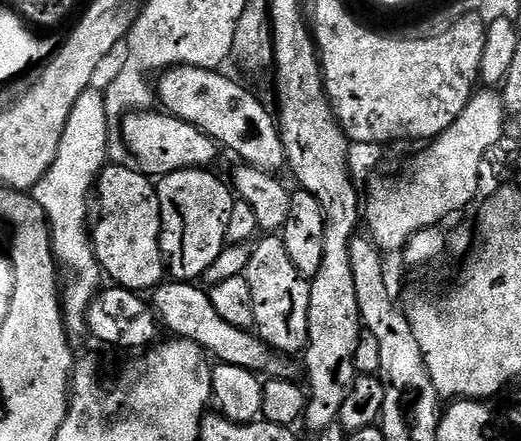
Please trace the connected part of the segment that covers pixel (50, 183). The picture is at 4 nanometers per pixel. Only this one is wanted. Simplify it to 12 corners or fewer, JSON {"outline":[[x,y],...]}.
{"outline":[[104,90],[75,101],[32,189],[64,276],[61,314],[86,338],[103,272],[91,192],[107,163]]}

